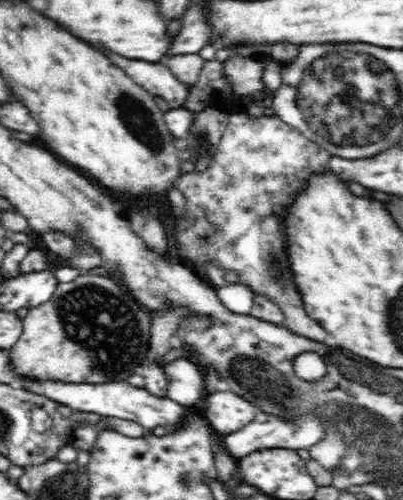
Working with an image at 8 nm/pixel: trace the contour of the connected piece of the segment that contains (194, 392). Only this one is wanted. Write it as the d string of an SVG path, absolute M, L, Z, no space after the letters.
M180 358L169 365L164 365L163 370L168 381L168 398L188 409L195 407L197 400L205 395L204 374L201 367L189 358Z

